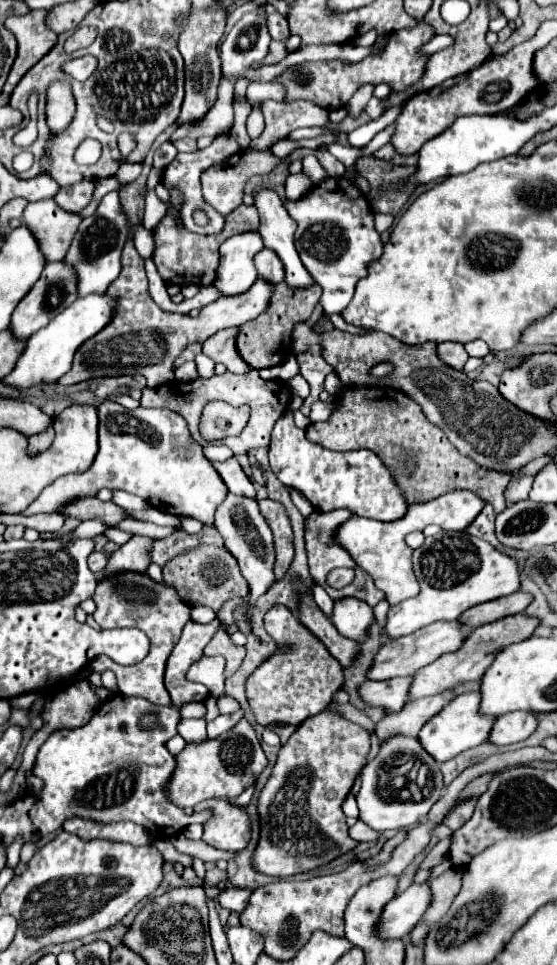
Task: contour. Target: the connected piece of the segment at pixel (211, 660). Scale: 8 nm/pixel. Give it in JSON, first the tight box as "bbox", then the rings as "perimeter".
{"bbox":[186,657,226,699],"perimeter":[[[202,657],[198,659],[198,663],[190,665],[186,679],[206,685],[210,695],[218,699],[220,695],[224,695],[224,665],[226,663],[222,657]]]}

